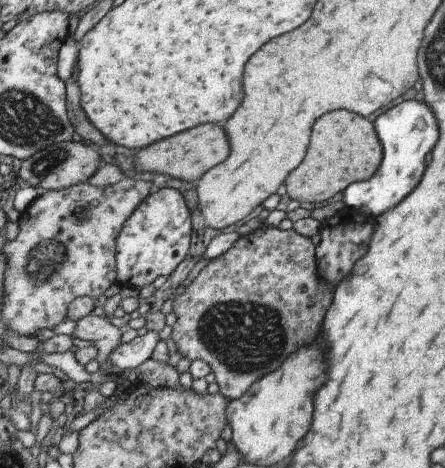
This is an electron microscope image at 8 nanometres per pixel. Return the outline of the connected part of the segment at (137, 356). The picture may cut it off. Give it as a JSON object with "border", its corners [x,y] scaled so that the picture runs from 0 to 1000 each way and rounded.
{"border":[[[333,705],[326,716],[308,716],[290,731],[270,731],[245,759],[245,774],[270,791],[299,791],[342,763],[355,709]]]}

